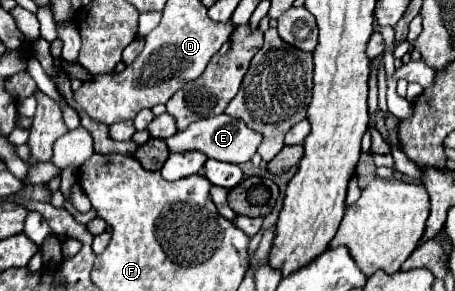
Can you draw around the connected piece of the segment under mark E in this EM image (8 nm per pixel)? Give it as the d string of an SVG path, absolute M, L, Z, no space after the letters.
M226 113L210 117L210 119L198 119L190 123L184 131L174 133L170 139L166 139L166 145L170 153L184 153L184 151L202 151L208 159L216 161L226 161L226 163L244 163L250 161L252 155L256 153L262 137L256 131L250 131L240 119L234 119Z

